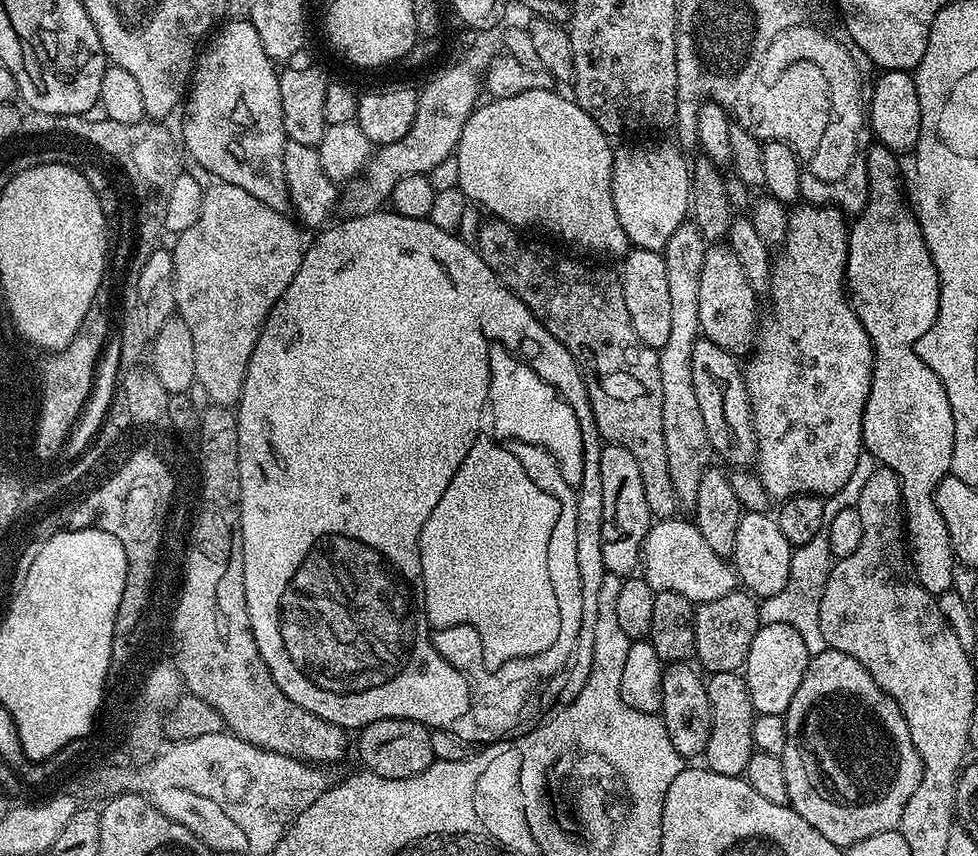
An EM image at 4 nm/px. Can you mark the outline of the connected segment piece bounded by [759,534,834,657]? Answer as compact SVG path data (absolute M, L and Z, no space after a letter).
M827 535L810 538L810 542L792 549L790 578L786 586L778 594L765 596L759 601L761 624L785 624L798 630L798 634L802 634L802 642L806 642L809 657L829 651L826 638L822 638L820 599L828 575L832 572L833 563L834 557L828 545Z

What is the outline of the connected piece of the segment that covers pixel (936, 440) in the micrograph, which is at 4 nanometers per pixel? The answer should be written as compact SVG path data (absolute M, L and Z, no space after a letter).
M876 142L867 151L868 200L863 211L851 221L848 230L848 271L846 288L850 293L852 309L864 324L866 334L872 343L872 385L866 398L862 414L863 451L877 456L879 463L900 477L900 499L904 501L904 530L906 551L910 557L910 567L917 582L930 595L943 597L943 592L951 593L955 582L958 561L952 549L950 530L946 518L936 505L936 488L952 470L954 454L954 414L950 410L950 398L946 386L918 358L915 346L918 338L926 334L936 324L940 313L940 279L932 261L930 250L924 241L917 213L904 201L904 188L900 185L900 164L897 153L891 152L885 144Z

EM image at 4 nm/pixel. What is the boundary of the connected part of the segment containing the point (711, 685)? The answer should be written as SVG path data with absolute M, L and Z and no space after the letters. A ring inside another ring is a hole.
M739 671L711 673L706 683L710 702L710 742L706 742L703 763L714 774L743 777L746 762L750 762L754 751L754 722L758 715L748 684Z

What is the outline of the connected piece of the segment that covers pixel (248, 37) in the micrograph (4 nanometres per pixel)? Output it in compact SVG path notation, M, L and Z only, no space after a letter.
M227 21L203 45L190 77L183 112L182 134L180 133L183 149L186 152L188 150L206 171L214 175L212 177L221 183L241 187L271 209L285 213L291 207L282 163L288 139L282 126L280 77L275 63L264 51L262 40L251 21Z

